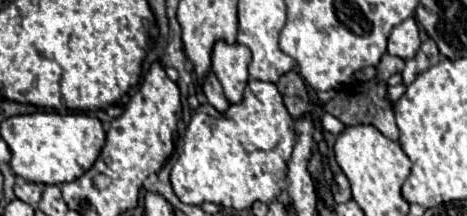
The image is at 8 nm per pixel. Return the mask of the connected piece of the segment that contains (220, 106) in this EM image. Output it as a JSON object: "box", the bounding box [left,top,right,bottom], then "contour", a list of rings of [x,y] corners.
{"box":[202,72,230,112],"contour":[[[212,72],[204,78],[202,90],[204,90],[206,100],[208,100],[218,112],[224,112],[224,110],[230,106],[230,102],[226,100],[226,96],[224,96],[224,92],[222,92],[222,86],[220,86],[218,78],[216,78]]]}

